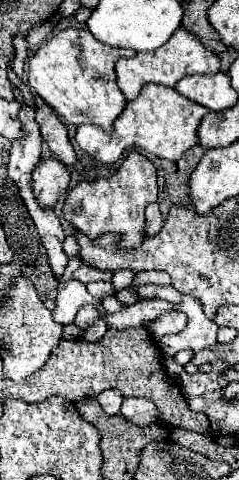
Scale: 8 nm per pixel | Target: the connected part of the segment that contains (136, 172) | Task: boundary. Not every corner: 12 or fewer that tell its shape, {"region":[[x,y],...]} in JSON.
{"region":[[131,151],[111,177],[79,181],[63,217],[91,239],[145,235],[155,165]]}

